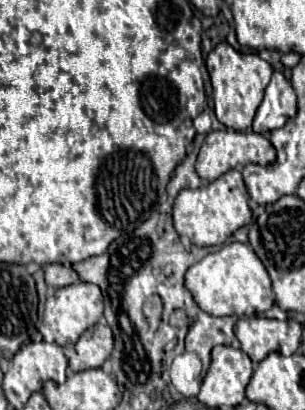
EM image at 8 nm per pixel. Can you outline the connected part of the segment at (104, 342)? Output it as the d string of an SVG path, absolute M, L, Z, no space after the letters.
M94 325L90 327L74 345L70 355L68 367L78 373L84 369L102 367L102 363L110 357L114 347L114 337L108 325Z

